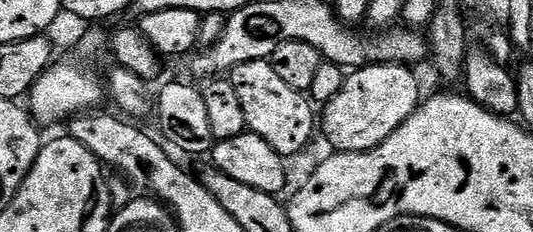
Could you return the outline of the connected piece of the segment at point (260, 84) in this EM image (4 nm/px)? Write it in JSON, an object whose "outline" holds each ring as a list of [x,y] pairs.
{"outline":[[[269,60],[240,63],[230,70],[228,79],[236,87],[236,96],[244,107],[244,119],[249,132],[260,135],[272,151],[284,159],[304,151],[316,137],[316,109],[309,96],[301,89],[288,87],[276,71],[272,71]]]}

